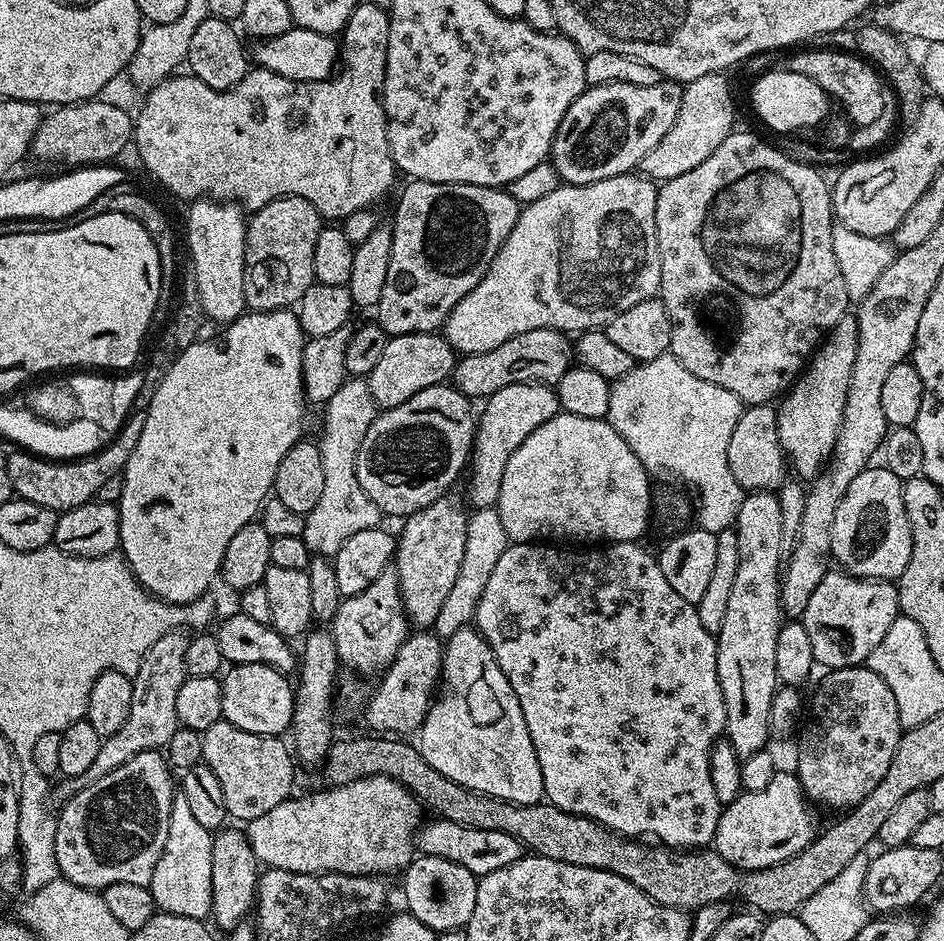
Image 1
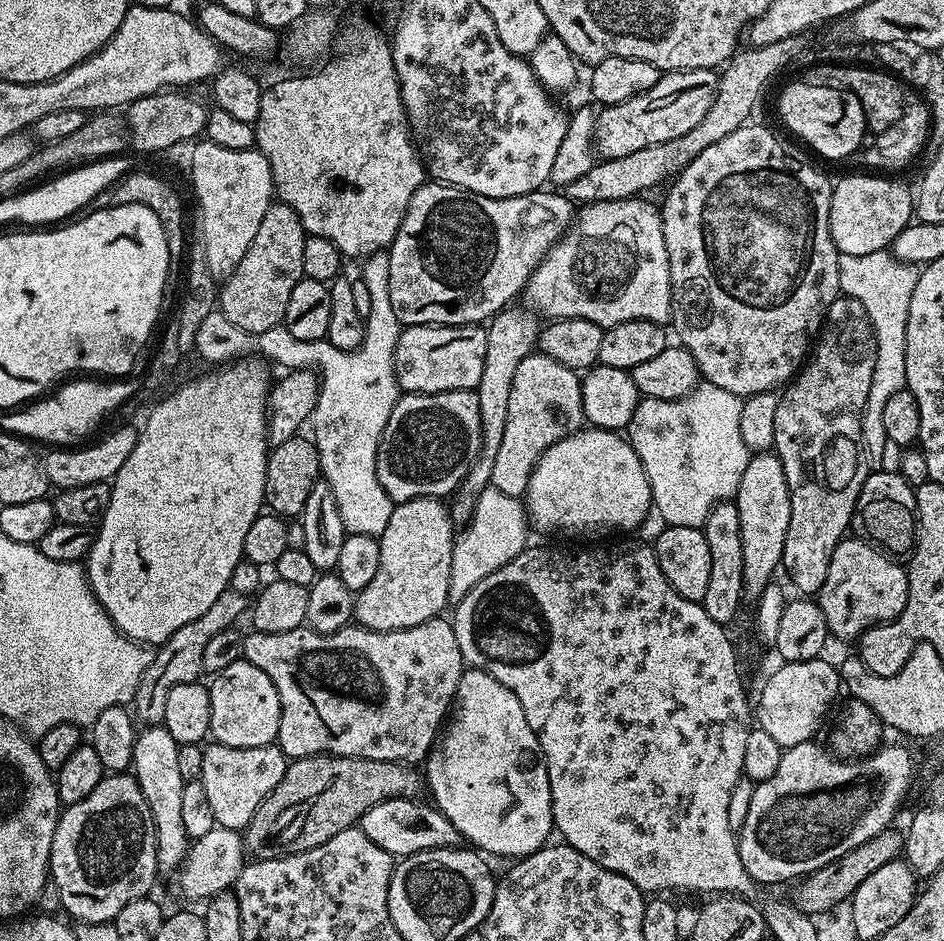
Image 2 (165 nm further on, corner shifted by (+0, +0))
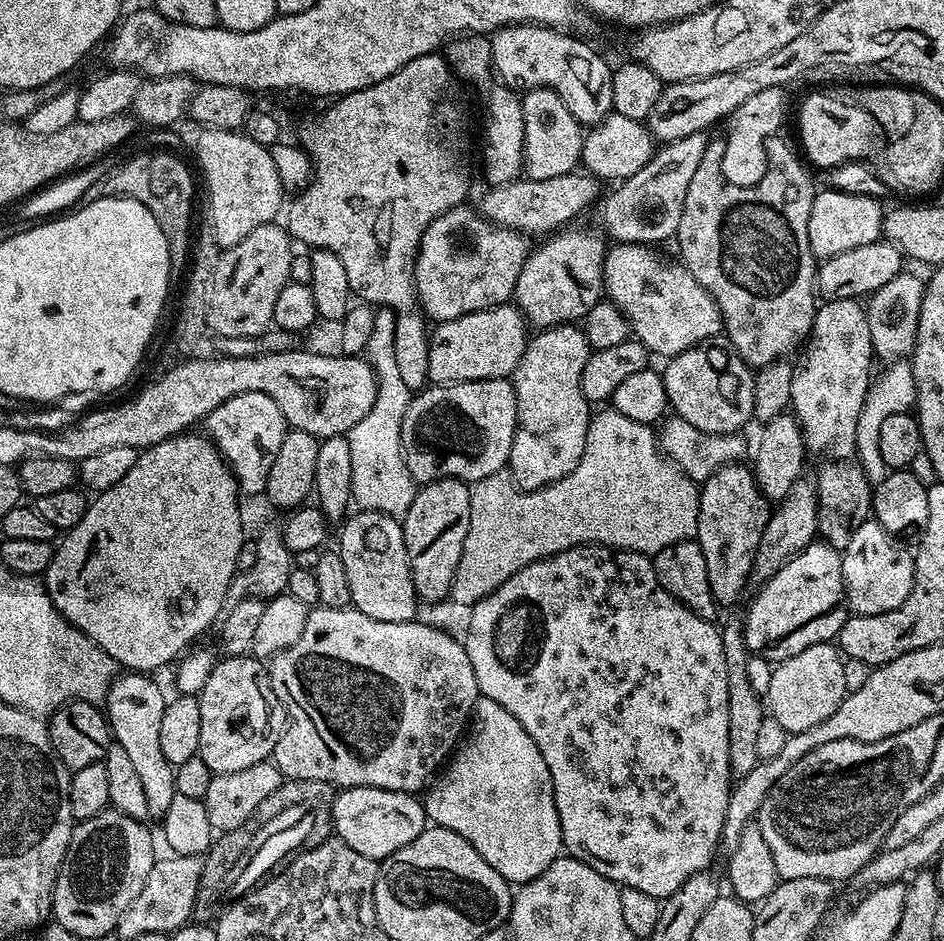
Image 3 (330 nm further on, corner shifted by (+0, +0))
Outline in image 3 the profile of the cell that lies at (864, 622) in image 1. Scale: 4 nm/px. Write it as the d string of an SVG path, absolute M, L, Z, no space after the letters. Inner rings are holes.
M867 518L853 532L849 544L842 550L842 578L847 607L865 618L886 614L902 602L914 587L916 562L911 551L903 548L901 541L892 536L875 518Z

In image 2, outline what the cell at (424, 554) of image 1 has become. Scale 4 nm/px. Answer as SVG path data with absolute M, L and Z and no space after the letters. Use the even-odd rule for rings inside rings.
M509 306L503 312L497 312L486 328L486 362L482 362L482 382L478 382L478 386L474 389L478 398L478 410L480 411L480 453L476 455L476 461L470 466L466 478L456 489L450 500L452 522L456 526L463 526L468 523L468 519L474 514L476 500L482 494L482 490L492 483L494 458L498 458L498 446L502 446L502 434L506 431L506 414L510 410L510 382L514 382L514 373L518 371L522 358L532 355L540 338L541 317L527 307L516 307Z

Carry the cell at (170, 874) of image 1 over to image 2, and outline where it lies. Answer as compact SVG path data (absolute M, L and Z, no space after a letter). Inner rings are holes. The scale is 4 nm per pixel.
M162 726L141 727L136 733L130 769L142 790L142 798L146 798L146 806L150 806L156 835L156 867L161 873L169 874L179 869L190 843L186 826L182 823L182 790L186 781L178 771L179 749L180 745L174 742L174 738L170 738L170 734Z

